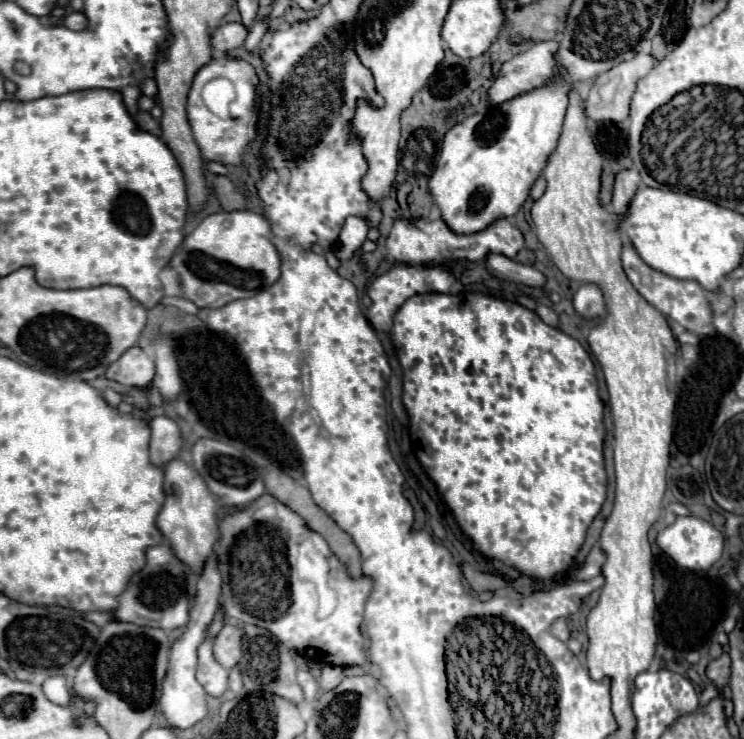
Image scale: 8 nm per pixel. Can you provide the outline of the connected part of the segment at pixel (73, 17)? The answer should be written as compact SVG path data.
M71 13L71 15L67 15L65 17L65 27L69 27L69 29L73 29L73 31L83 31L83 29L87 29L87 17L83 15L83 13Z

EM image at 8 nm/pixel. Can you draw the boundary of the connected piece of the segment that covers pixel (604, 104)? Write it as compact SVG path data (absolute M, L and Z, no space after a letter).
M637 53L633 59L599 75L585 101L587 115L613 123L625 121L629 117L629 97L633 95L635 81L649 73L655 63L651 53Z

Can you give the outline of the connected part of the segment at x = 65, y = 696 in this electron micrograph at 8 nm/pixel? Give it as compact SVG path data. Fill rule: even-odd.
M49 677L47 681L43 681L43 693L57 705L67 705L71 701L71 691L67 689L65 677Z

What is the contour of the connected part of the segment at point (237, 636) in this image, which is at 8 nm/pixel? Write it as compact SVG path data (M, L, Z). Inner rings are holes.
M225 623L215 641L215 657L227 669L235 667L243 657L243 629L233 623Z

